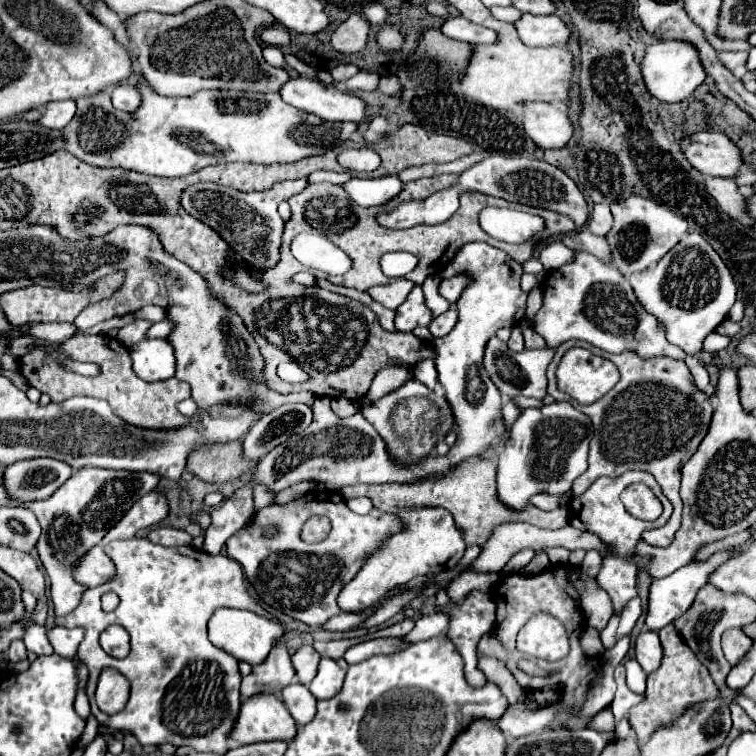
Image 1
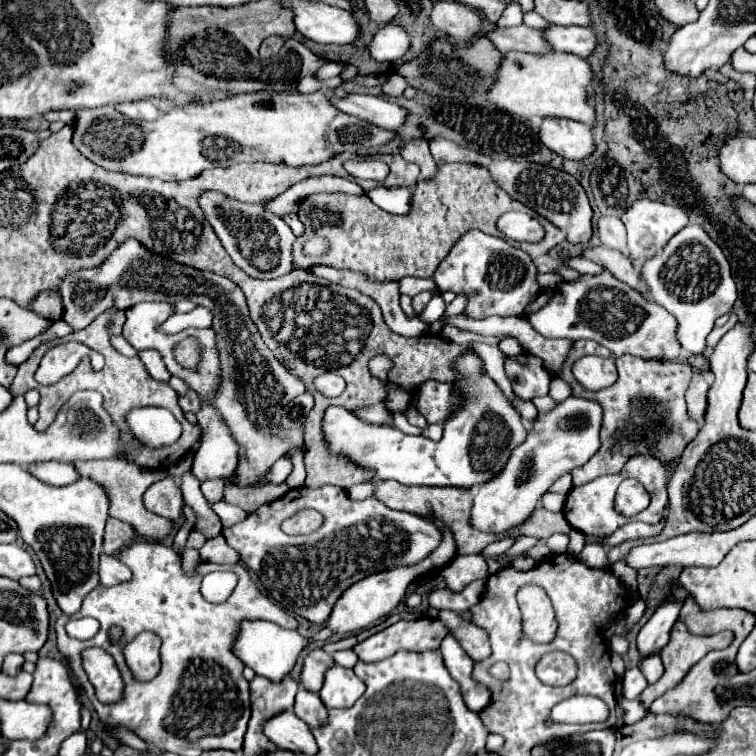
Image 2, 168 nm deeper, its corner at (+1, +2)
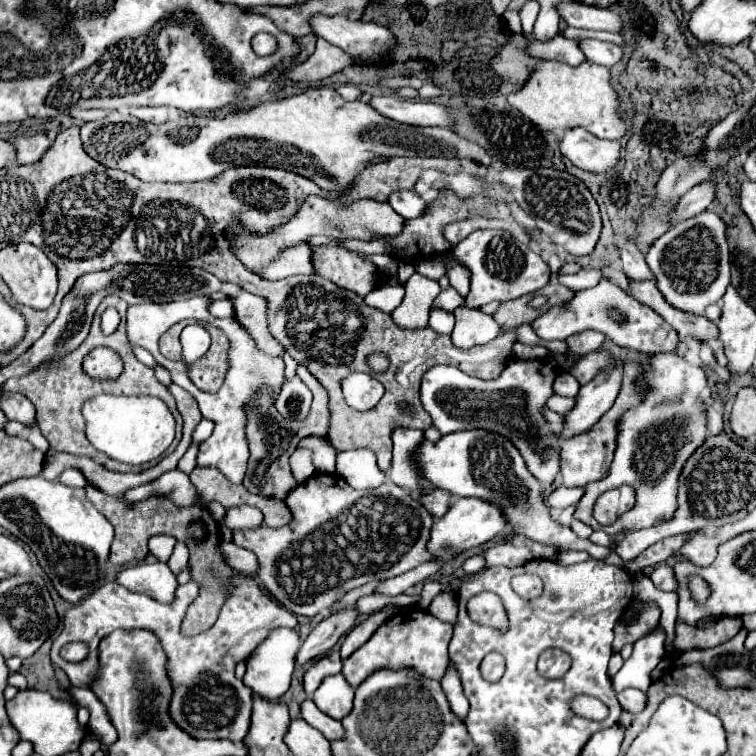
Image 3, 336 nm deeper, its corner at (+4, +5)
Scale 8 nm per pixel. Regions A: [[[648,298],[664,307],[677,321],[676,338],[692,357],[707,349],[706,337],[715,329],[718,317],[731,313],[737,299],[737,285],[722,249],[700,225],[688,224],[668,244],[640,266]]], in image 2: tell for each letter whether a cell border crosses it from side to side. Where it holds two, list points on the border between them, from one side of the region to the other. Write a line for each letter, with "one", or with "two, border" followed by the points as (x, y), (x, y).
A: one

